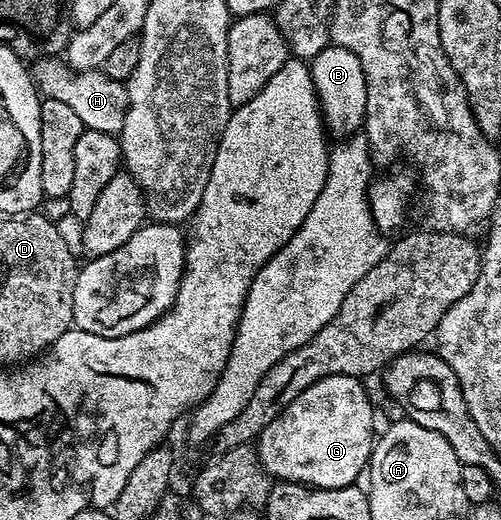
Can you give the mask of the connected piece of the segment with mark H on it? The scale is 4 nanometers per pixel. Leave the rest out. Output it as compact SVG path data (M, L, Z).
M59 57L40 58L33 67L33 77L44 98L59 99L75 110L80 116L84 128L120 134L123 130L124 117L127 114L128 95L126 86L117 80L109 79L102 70L91 69L89 72L75 73Z

